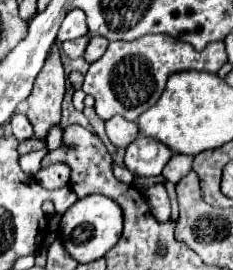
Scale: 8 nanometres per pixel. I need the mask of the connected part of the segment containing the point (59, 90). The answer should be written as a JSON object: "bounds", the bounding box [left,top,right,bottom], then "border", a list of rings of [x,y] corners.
{"bounds":[27,43,65,137],"border":[[[53,43],[41,73],[35,79],[35,87],[27,97],[29,111],[27,117],[35,127],[35,137],[45,137],[51,125],[59,123],[61,101],[65,93],[65,75],[63,63],[59,57],[59,47]]]}

